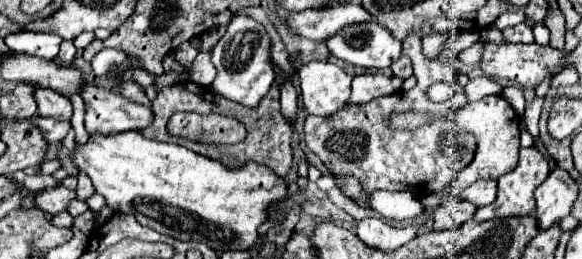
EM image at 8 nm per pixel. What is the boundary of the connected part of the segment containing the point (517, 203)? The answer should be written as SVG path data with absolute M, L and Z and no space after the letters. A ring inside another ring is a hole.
M520 148L520 160L518 166L498 178L498 196L490 206L482 206L476 210L474 218L478 222L486 222L492 218L512 218L512 216L530 216L534 214L534 190L548 178L548 160L534 148Z

